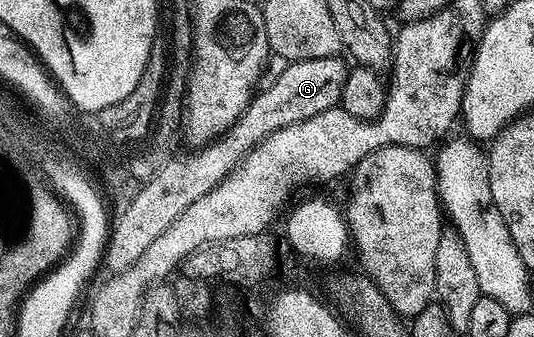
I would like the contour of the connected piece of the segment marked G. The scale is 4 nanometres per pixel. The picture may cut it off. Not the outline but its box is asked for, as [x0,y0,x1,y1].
[106,57,350,268]

